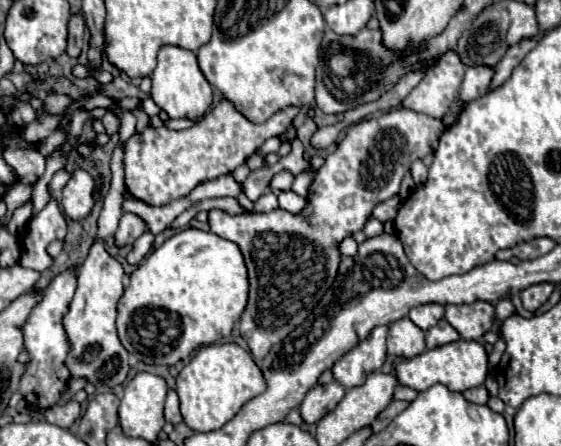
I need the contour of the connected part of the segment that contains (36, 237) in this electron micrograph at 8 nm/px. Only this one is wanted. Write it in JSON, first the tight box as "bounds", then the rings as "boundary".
{"bounds":[18,195,68,273],"boundary":[[[52,195],[48,205],[28,219],[26,229],[18,233],[20,257],[18,265],[34,269],[38,273],[46,271],[54,259],[48,255],[48,245],[56,239],[64,239],[68,233],[66,217],[62,215],[58,199]]]}

